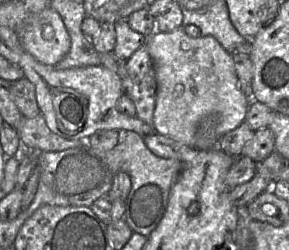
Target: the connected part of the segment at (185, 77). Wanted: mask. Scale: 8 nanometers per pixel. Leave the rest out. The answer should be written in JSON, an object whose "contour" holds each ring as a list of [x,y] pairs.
{"contour":[[[182,26],[172,32],[146,36],[146,46],[157,80],[153,127],[179,143],[194,147],[200,121],[209,115],[217,118],[220,138],[245,121],[250,101],[240,88],[232,55],[213,36],[190,37]]]}

